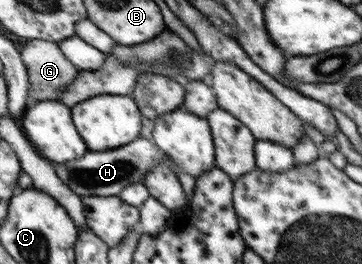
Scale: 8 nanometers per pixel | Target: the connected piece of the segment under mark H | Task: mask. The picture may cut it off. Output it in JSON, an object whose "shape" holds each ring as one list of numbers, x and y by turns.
{"shape":[[141,137,116,149,101,152,89,150,89,154,85,154,85,158,79,158,77,162,55,164,55,170,57,170,57,176,63,180,63,184,66,184,80,197,115,196,123,192,125,187,143,182,144,176,157,165,167,165,178,176,186,199,191,201,197,176,185,174,184,170,180,170,168,156,159,151,155,143,152,144,149,140]]}

